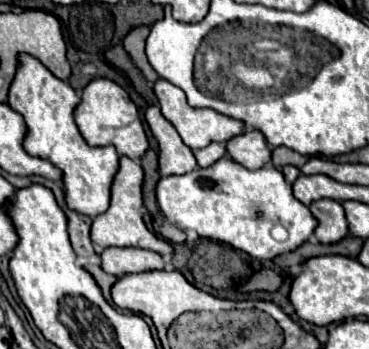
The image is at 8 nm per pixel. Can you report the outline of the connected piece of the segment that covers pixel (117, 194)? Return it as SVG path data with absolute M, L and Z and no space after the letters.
M120 156L120 166L118 166L118 172L112 180L112 196L110 196L110 208L96 216L94 222L92 222L92 230L90 230L90 238L96 246L100 246L98 250L102 248L108 248L108 246L118 246L118 248L146 248L146 250L152 250L152 252L158 252L162 254L164 258L172 256L172 244L168 240L162 240L158 238L156 234L152 234L144 220L142 220L142 214L140 214L140 208L142 208L142 168L138 162L126 158L126 156Z

